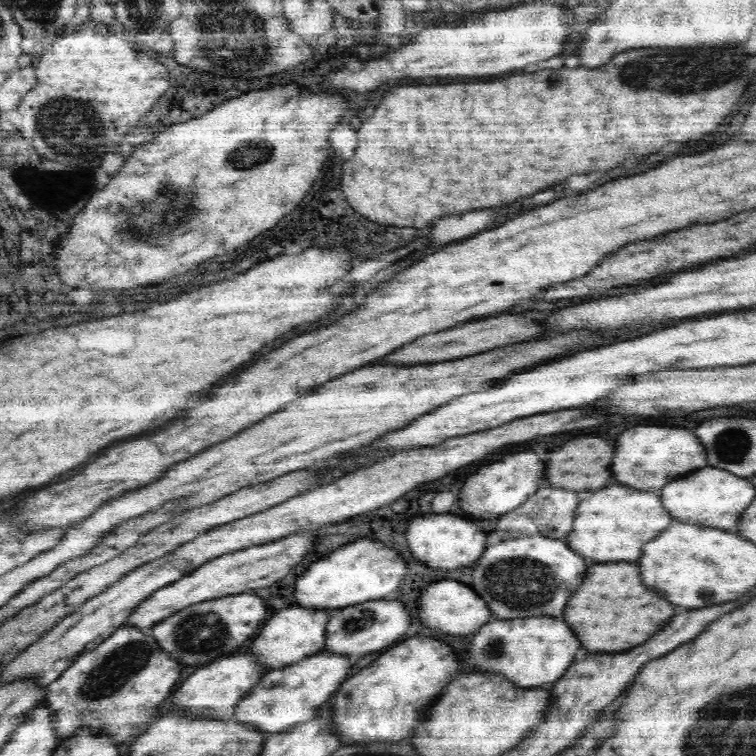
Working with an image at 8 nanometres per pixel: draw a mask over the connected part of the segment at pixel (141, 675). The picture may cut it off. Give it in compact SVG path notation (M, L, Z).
M122 626L115 629L115 631L108 637L104 642L101 642L94 650L91 650L89 653L82 654L81 657L78 657L72 666L59 676L58 681L52 682L47 686L48 692L45 694L45 703L47 707L51 709L52 723L54 723L54 732L57 733L57 736L60 737L60 740L64 740L66 737L72 736L76 729L90 727L94 734L109 734L109 736L114 736L122 726L135 726L139 730L142 730L145 726L140 726L142 722L146 722L148 718L156 716L156 710L162 701L170 699L172 693L176 690L178 682L180 682L180 673L182 672L182 666L170 658L166 651L158 645L158 641L147 631L138 630L133 626Z

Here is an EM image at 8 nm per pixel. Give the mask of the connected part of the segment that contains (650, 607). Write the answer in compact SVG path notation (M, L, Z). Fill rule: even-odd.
M634 562L618 564L596 564L588 570L584 584L574 592L566 606L566 622L580 638L582 646L592 652L614 652L634 648L656 632L660 632L666 622L674 616L674 608L668 600L644 586L640 576L640 566ZM618 598L618 600L602 600Z

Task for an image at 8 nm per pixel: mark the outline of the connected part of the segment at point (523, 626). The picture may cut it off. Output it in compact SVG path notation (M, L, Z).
M492 617L474 633L466 660L480 672L504 674L516 687L527 689L545 688L558 682L570 668L572 656L578 650L578 640L568 630L566 622L556 618L522 618L506 620Z

